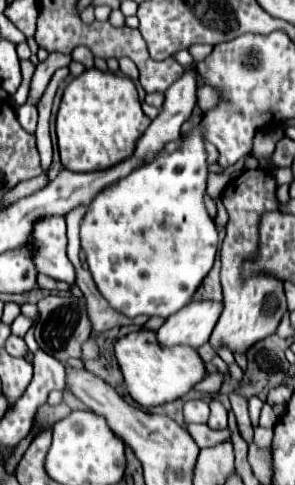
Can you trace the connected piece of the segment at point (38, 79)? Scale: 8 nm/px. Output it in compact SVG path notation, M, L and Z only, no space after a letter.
M55 53L55 55L49 55L47 61L39 63L35 73L33 73L33 81L31 81L31 91L29 91L29 99L27 103L35 105L41 101L47 85L49 85L49 79L53 77L53 73L59 69L59 67L67 67L71 61L69 55L61 55L61 53Z

